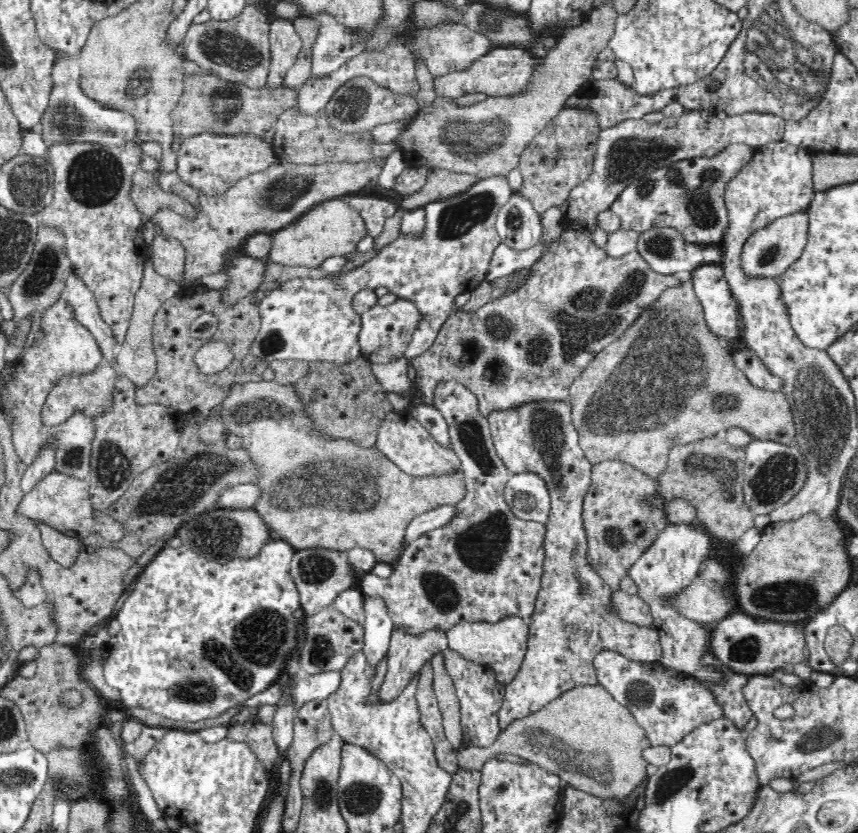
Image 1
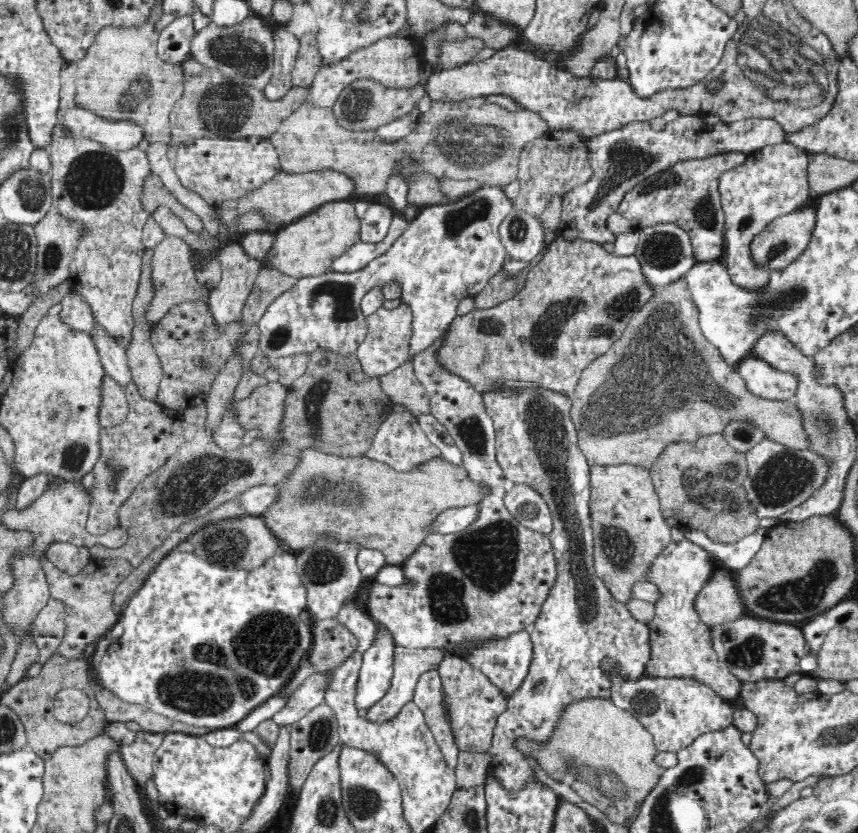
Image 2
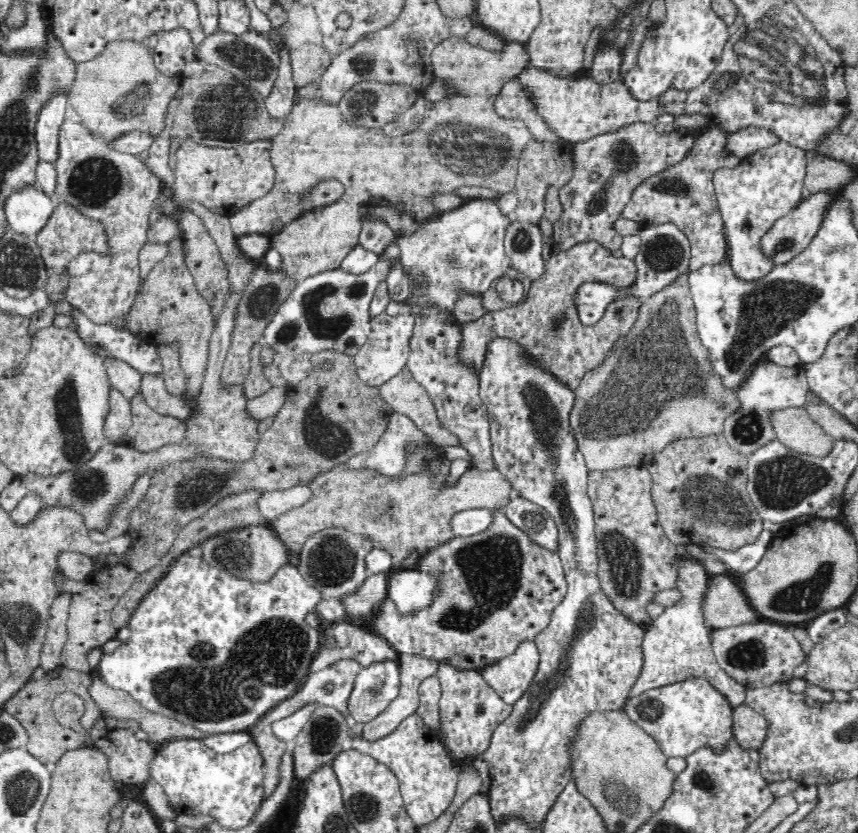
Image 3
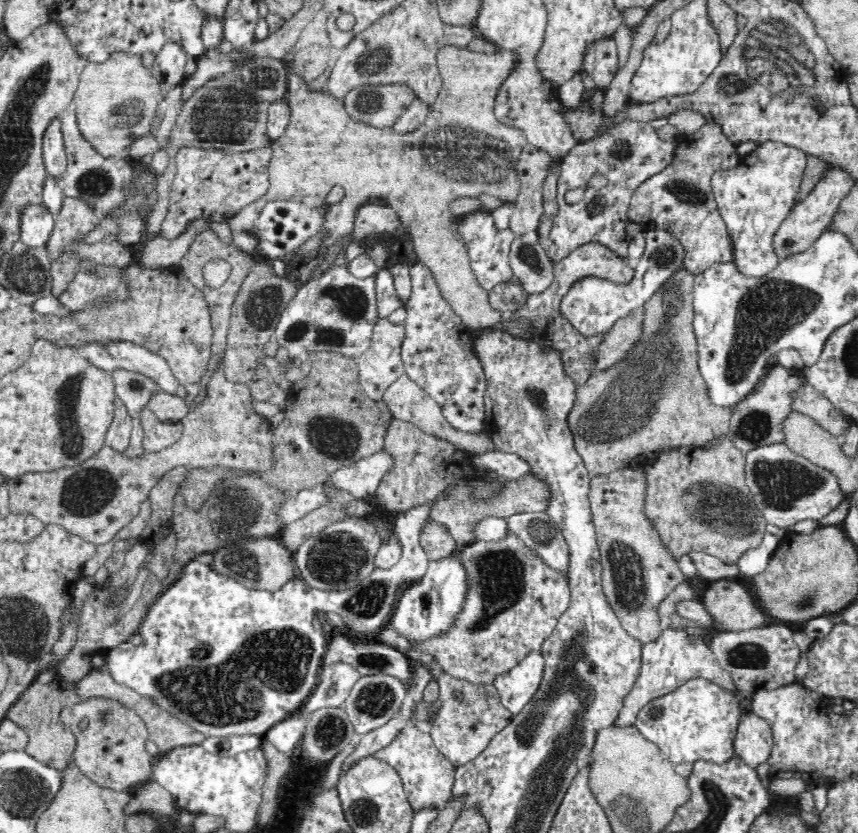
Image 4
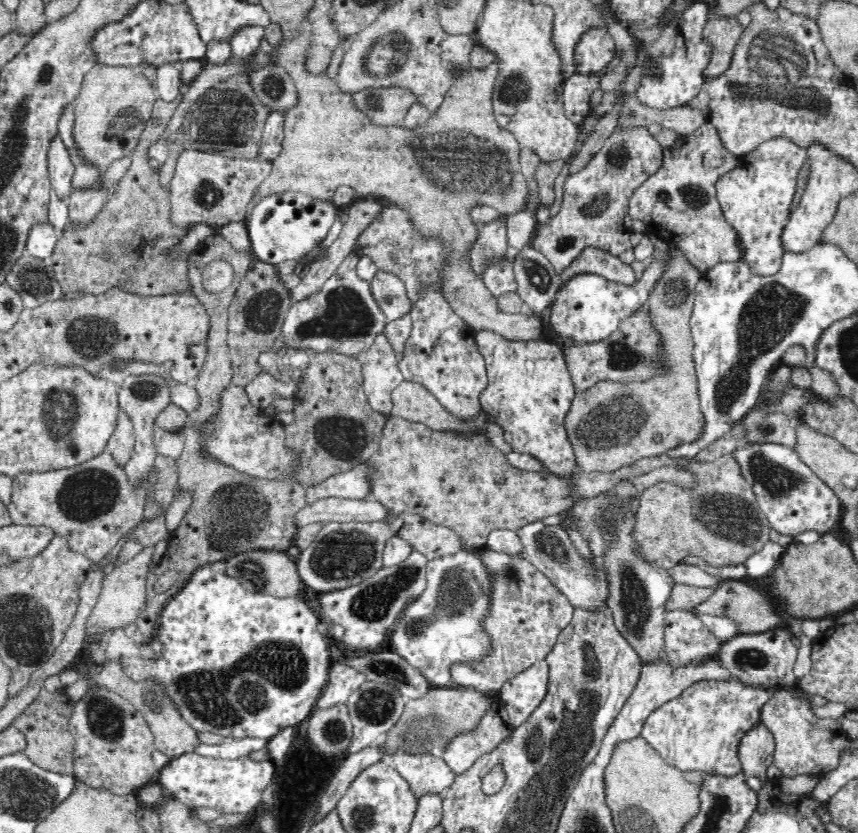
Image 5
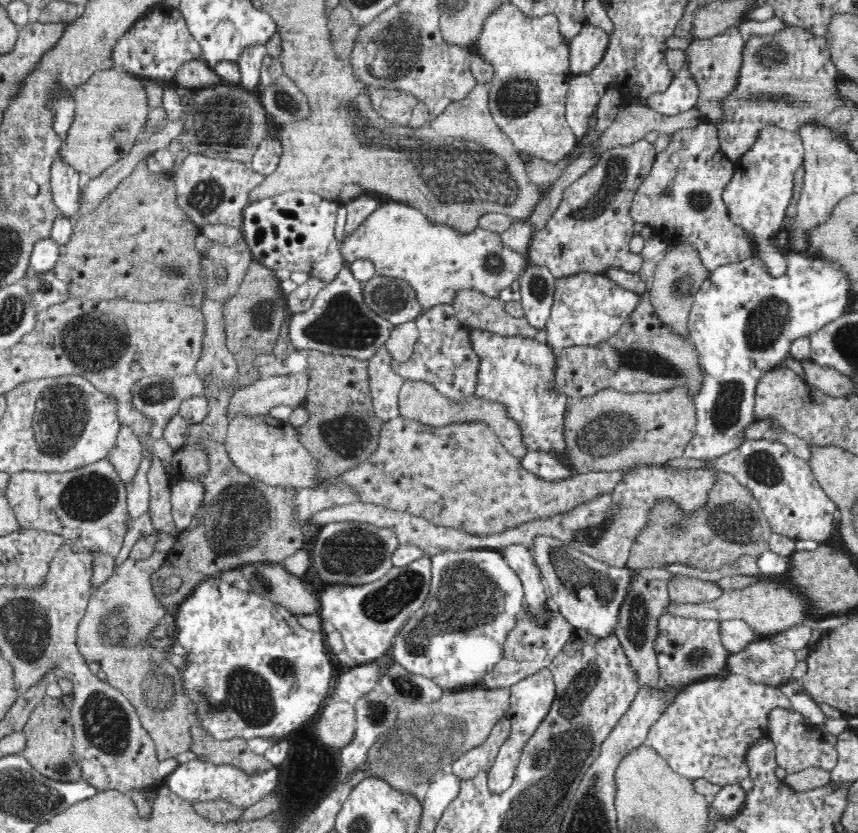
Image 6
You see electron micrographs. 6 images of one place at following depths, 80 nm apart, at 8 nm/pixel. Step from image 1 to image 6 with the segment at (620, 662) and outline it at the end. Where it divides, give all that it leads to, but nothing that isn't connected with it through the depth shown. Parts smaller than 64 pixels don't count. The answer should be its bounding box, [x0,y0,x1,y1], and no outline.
[646,672,791,786]

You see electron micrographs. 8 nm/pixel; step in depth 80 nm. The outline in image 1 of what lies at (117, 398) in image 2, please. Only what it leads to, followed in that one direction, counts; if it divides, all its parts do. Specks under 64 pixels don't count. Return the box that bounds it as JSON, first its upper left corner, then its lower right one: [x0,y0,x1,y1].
[40,364,117,426]

